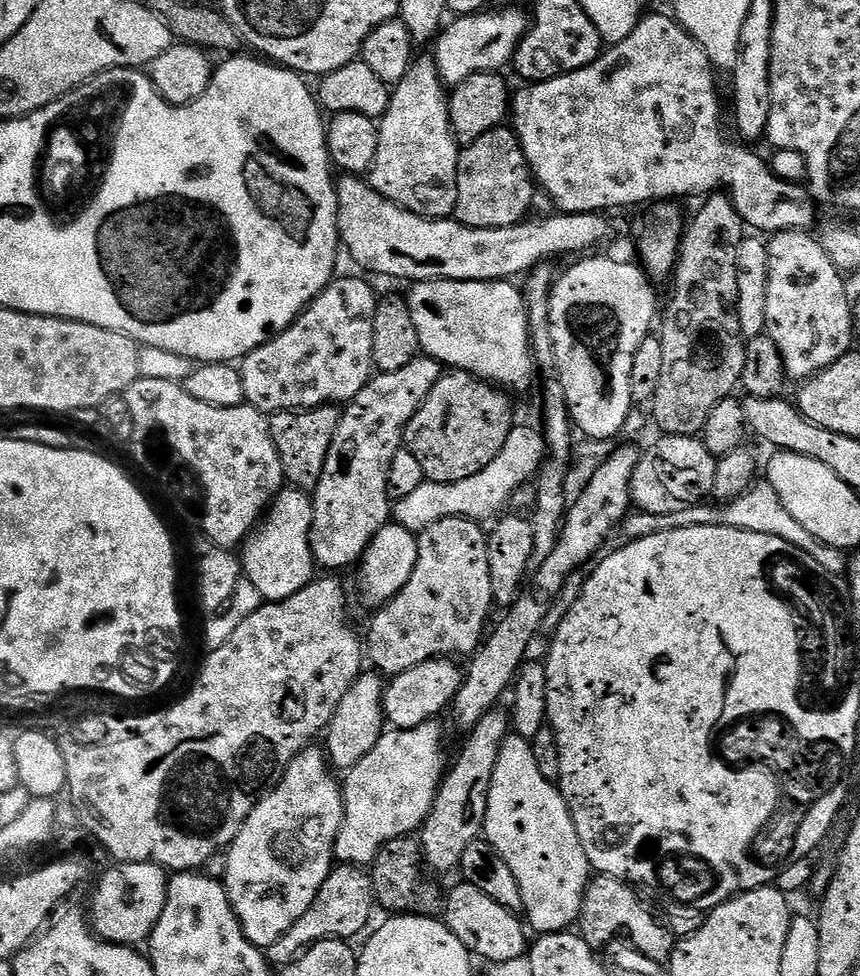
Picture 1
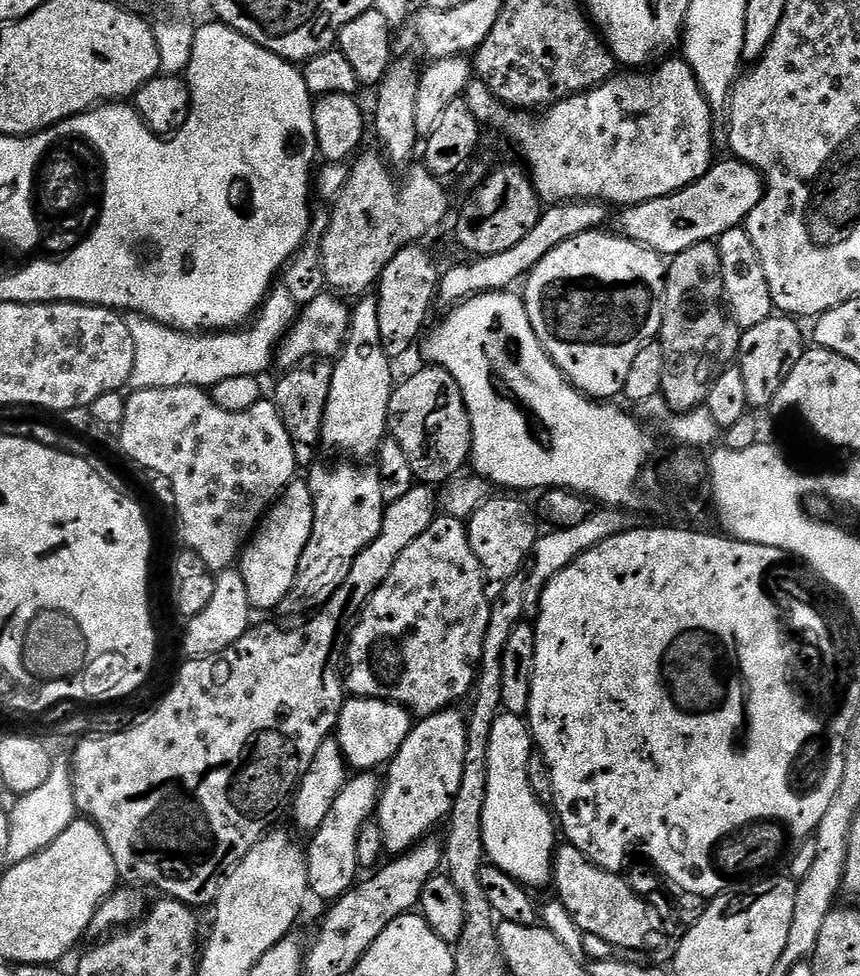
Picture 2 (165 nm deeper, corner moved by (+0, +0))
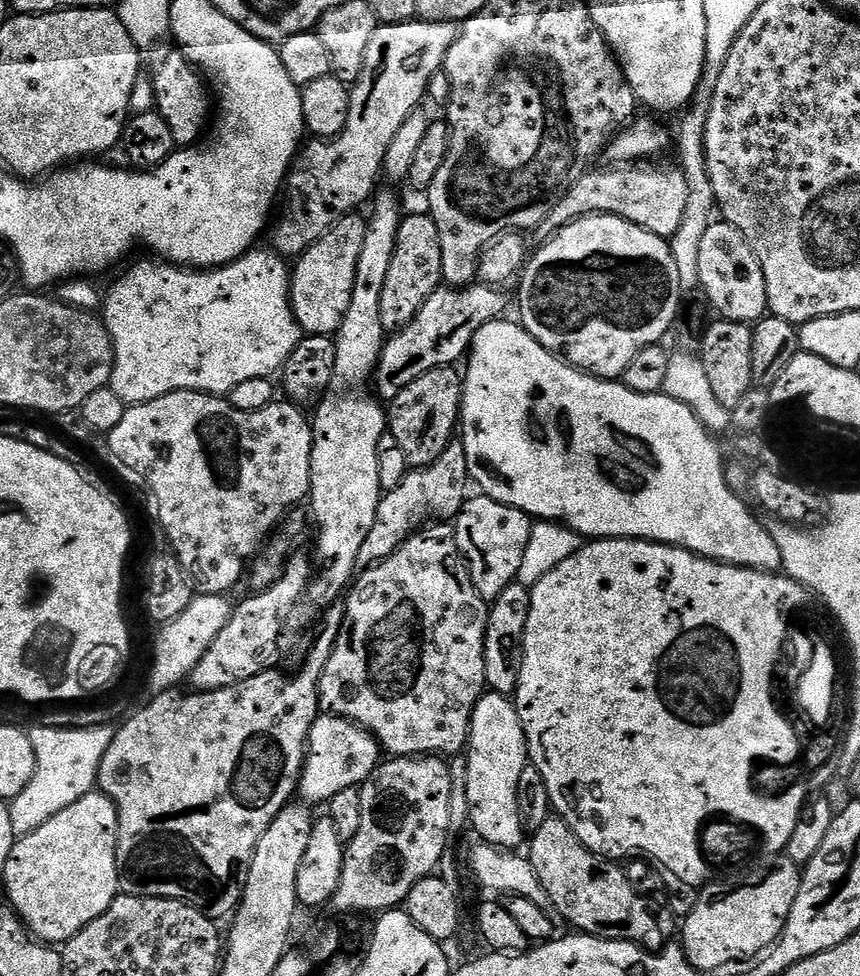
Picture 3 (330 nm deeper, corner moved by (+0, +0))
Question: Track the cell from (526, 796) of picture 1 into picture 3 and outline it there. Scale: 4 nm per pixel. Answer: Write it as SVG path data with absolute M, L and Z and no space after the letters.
M489 691L472 707L467 756L464 796L468 799L468 816L472 819L473 830L485 844L492 844L495 848L519 849L525 843L526 829L517 812L518 778L530 761L522 722L516 713L515 703L509 697Z

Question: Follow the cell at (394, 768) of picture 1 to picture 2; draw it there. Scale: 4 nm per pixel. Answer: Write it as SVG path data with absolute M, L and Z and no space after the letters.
M356 774L349 779L348 784L334 798L334 806L330 806L330 814L326 814L326 822L311 833L306 844L306 859L308 862L308 882L313 897L320 900L335 902L357 883L358 865L358 834L376 815L378 799L378 780L372 774Z

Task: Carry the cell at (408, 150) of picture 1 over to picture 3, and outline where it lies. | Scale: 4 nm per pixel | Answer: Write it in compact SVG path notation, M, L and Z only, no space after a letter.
M360 214L344 216L314 246L310 246L295 261L291 269L292 313L300 324L301 333L309 336L332 336L342 326L346 310L350 310L350 298L354 294L354 278L358 274L358 257L362 255L362 238L368 229L365 217Z

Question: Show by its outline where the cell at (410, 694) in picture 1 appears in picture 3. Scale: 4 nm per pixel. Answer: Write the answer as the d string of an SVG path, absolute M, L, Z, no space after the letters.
M321 714L316 717L308 735L304 771L300 774L298 785L299 799L312 806L327 805L334 794L342 794L342 790L347 788L359 788L366 778L370 778L381 760L380 745L359 724L353 720L343 720L341 716Z

